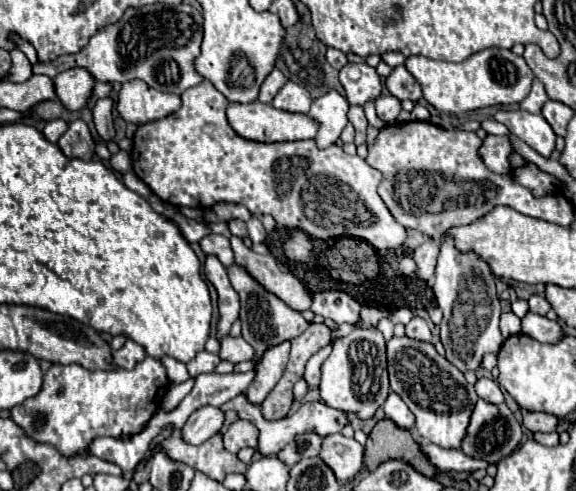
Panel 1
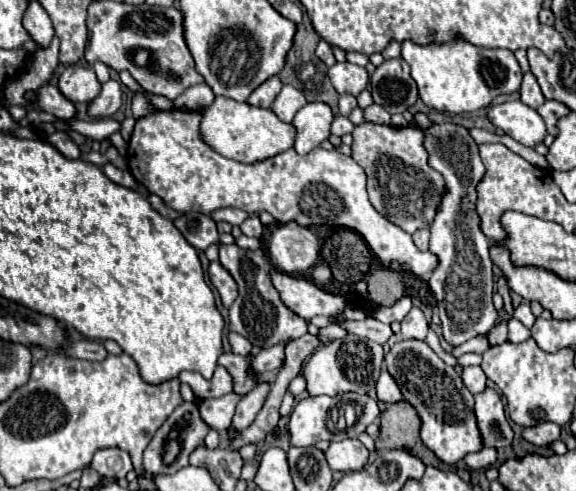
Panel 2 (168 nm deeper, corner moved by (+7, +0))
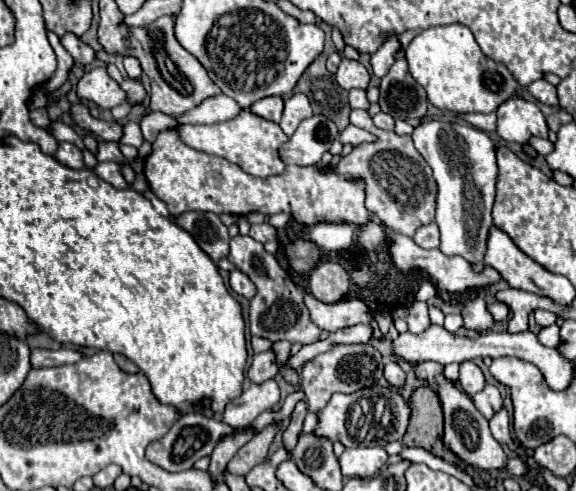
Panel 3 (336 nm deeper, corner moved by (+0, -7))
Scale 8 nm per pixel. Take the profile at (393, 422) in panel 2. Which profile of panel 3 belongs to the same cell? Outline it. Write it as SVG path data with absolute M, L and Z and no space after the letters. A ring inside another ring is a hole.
M425 386L417 388L409 398L409 408L411 416L403 436L403 446L421 446L451 464L463 466L461 460L441 444L441 404L437 404L437 394Z

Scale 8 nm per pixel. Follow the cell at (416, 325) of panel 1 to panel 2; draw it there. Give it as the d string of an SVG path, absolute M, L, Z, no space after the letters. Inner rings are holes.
M412 307L412 311L402 319L402 337L404 339L426 339L428 333L428 321L424 313L418 307Z

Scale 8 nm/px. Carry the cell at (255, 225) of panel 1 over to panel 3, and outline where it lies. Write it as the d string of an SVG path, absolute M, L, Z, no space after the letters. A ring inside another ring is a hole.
M263 222L263 224L255 224L251 226L251 232L249 236L261 244L269 242L269 240L275 240L275 228L269 224L269 222Z

